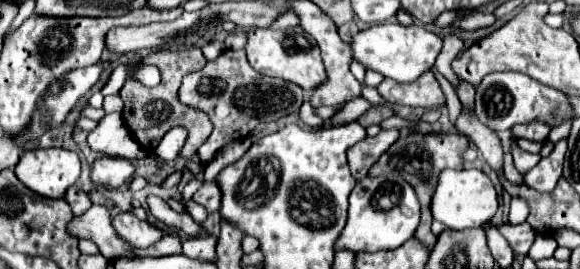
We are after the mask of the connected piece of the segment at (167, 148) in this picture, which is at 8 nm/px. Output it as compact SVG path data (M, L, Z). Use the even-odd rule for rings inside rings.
M175 126L175 128L171 128L171 130L163 136L163 140L161 140L159 146L153 150L153 154L159 156L159 158L163 158L163 160L177 160L179 154L181 154L181 148L183 148L183 144L185 144L185 140L187 140L187 130Z

